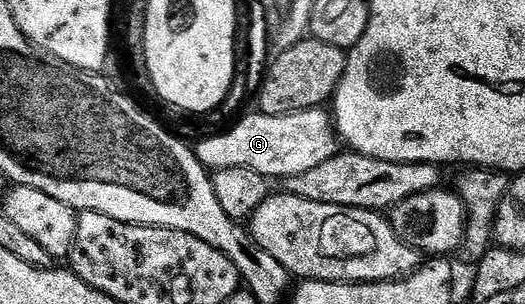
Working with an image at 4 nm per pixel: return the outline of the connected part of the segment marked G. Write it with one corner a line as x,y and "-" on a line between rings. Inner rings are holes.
319,108
279,118
251,112
243,122
236,123
227,134
214,134
196,146
198,159
210,172
229,166
239,166
252,168
272,180
290,178
301,170
315,166
320,160
319,156
329,155
335,149
336,126
331,115
326,115
326,112
325,109

